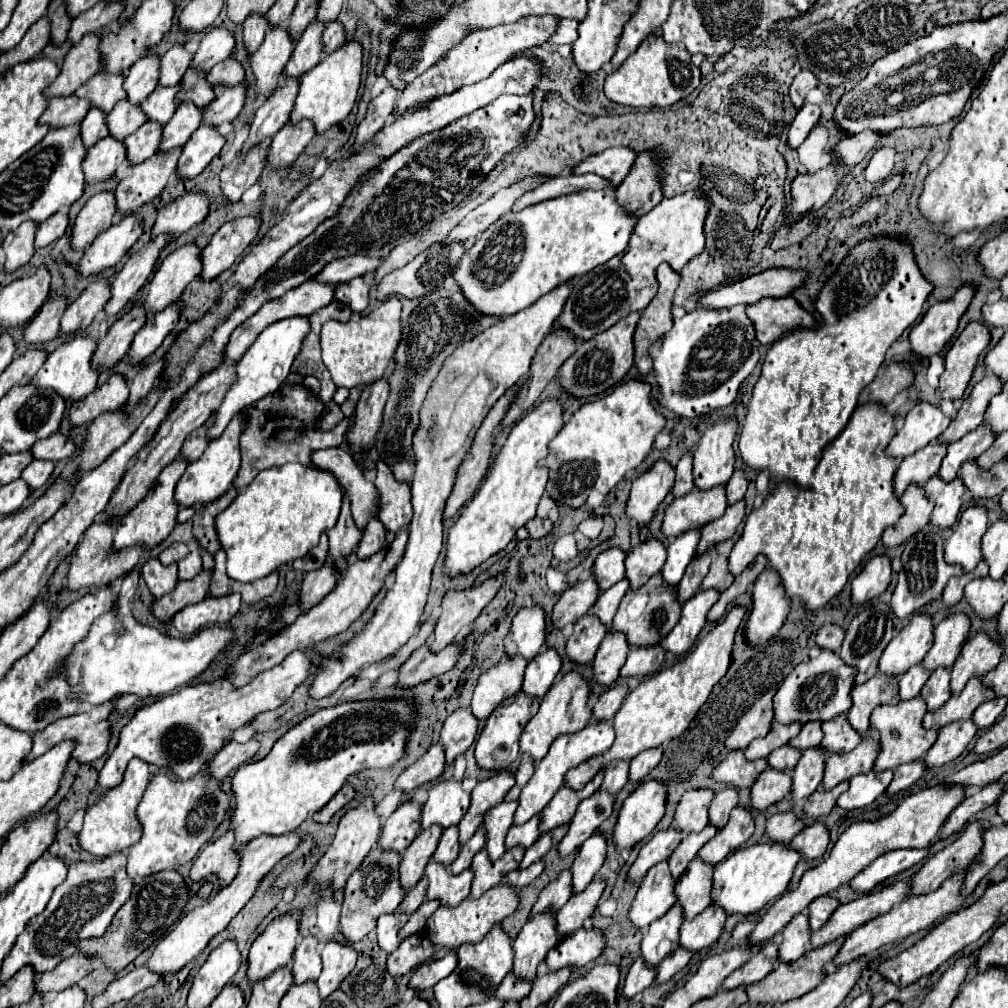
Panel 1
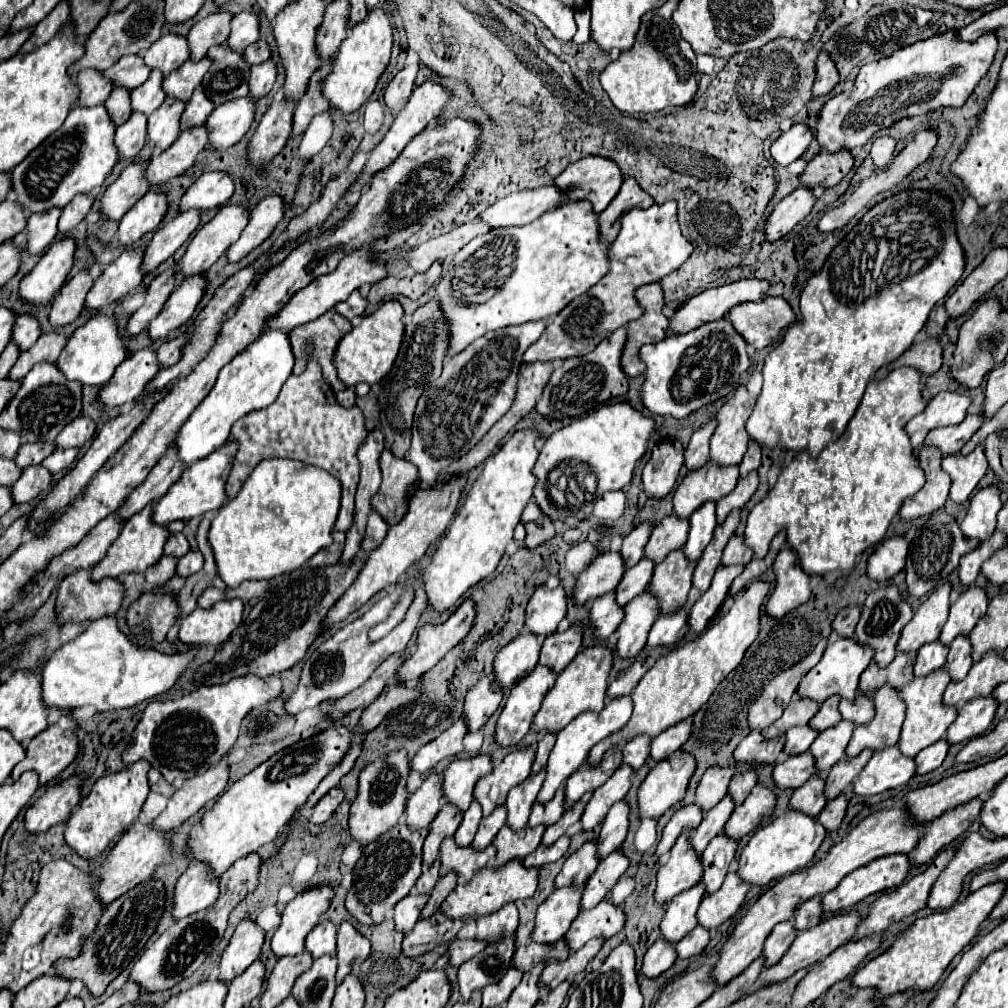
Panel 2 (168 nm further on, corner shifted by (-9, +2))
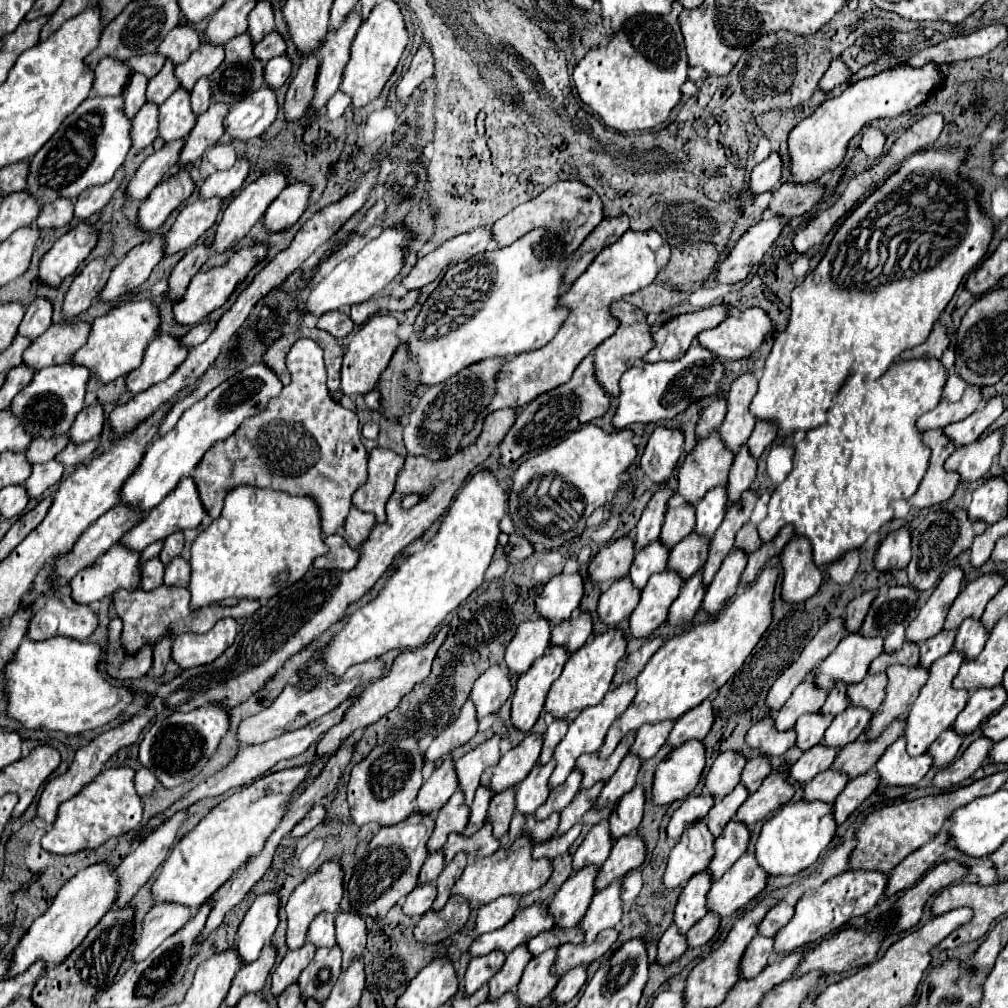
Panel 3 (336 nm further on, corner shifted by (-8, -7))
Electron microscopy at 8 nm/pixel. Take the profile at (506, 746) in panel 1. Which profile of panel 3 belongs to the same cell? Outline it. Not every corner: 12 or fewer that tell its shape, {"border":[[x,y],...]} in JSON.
{"border":[[560,646],[524,672],[512,694],[512,726],[530,732],[568,652]]}

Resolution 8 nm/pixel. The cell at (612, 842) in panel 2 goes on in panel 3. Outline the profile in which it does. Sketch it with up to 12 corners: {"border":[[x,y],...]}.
{"border":[[636,784],[608,818],[612,840],[638,828],[644,790]]}

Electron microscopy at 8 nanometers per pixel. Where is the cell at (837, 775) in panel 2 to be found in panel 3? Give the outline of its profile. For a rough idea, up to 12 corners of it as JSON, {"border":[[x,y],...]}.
{"border":[[896,720],[878,740],[844,746],[832,766],[852,780],[884,754],[904,734]]}

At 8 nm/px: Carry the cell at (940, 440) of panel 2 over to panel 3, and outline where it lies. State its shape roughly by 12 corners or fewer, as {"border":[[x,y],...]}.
{"border":[[998,394],[984,408],[944,428],[956,446],[972,444],[1004,412]]}

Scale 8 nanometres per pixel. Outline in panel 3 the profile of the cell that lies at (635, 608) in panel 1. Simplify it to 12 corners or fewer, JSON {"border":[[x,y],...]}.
{"border":[[692,532],[670,550],[668,570],[686,580],[704,566],[708,540]]}

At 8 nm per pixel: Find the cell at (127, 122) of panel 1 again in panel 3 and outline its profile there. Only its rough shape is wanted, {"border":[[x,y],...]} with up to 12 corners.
{"border":[[174,64],[164,68],[148,82],[146,102],[160,106],[180,82]]}

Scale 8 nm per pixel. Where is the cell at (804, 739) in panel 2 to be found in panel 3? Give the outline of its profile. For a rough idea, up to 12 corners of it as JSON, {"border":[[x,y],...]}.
{"border":[[806,714],[796,722],[796,746],[820,744],[832,716]]}

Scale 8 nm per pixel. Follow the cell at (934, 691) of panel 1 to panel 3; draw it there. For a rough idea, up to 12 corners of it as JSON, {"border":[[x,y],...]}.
{"border":[[968,618],[958,628],[954,650],[964,660],[982,652],[988,634]]}

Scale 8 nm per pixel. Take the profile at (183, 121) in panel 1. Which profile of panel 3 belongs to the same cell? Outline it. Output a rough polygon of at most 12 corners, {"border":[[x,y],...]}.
{"border":[[208,78],[192,90],[192,112],[198,116],[210,106]]}

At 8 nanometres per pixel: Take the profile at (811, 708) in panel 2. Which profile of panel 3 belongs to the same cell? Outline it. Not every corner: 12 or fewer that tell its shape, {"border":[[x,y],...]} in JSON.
{"border":[[810,674],[778,712],[774,726],[792,730],[802,714],[822,708],[828,692]]}

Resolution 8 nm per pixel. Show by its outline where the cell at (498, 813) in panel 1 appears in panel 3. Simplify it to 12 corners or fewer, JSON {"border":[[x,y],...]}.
{"border":[[554,762],[540,766],[516,788],[516,810],[532,814],[548,798]]}

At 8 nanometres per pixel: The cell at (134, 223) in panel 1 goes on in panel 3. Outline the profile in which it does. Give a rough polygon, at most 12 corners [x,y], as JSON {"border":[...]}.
{"border":[[186,170],[158,184],[138,210],[138,228],[156,232],[194,190]]}

